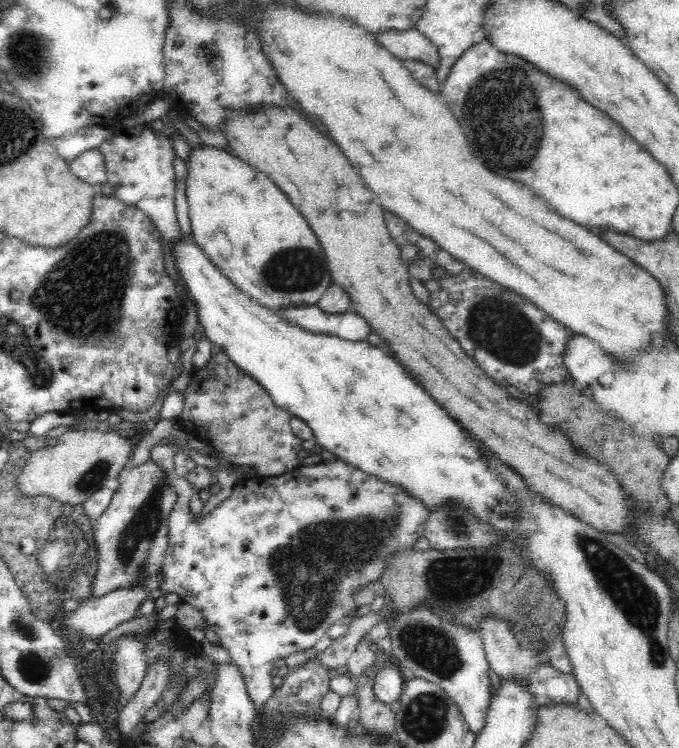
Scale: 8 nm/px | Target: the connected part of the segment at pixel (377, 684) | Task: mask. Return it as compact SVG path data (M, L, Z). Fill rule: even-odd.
M389 661L383 662L379 665L372 685L376 700L388 705L396 702L401 697L402 684L404 684L406 678L405 671L398 671L398 669L392 667Z

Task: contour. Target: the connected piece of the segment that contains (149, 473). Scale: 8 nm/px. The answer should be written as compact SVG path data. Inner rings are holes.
M152 461L137 467L128 462L116 478L117 491L114 492L108 509L94 523L94 545L96 551L96 574L91 579L91 596L98 598L120 588L138 588L140 582L162 572L164 552L168 548L169 516L176 504L176 493L167 482L170 476Z

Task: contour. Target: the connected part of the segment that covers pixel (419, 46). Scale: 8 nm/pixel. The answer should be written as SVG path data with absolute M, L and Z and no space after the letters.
M415 28L404 32L378 32L377 42L386 47L400 61L414 60L437 68L440 62L438 50Z

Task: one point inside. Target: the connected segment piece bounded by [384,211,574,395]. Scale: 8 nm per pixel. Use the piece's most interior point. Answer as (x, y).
(515, 343)

